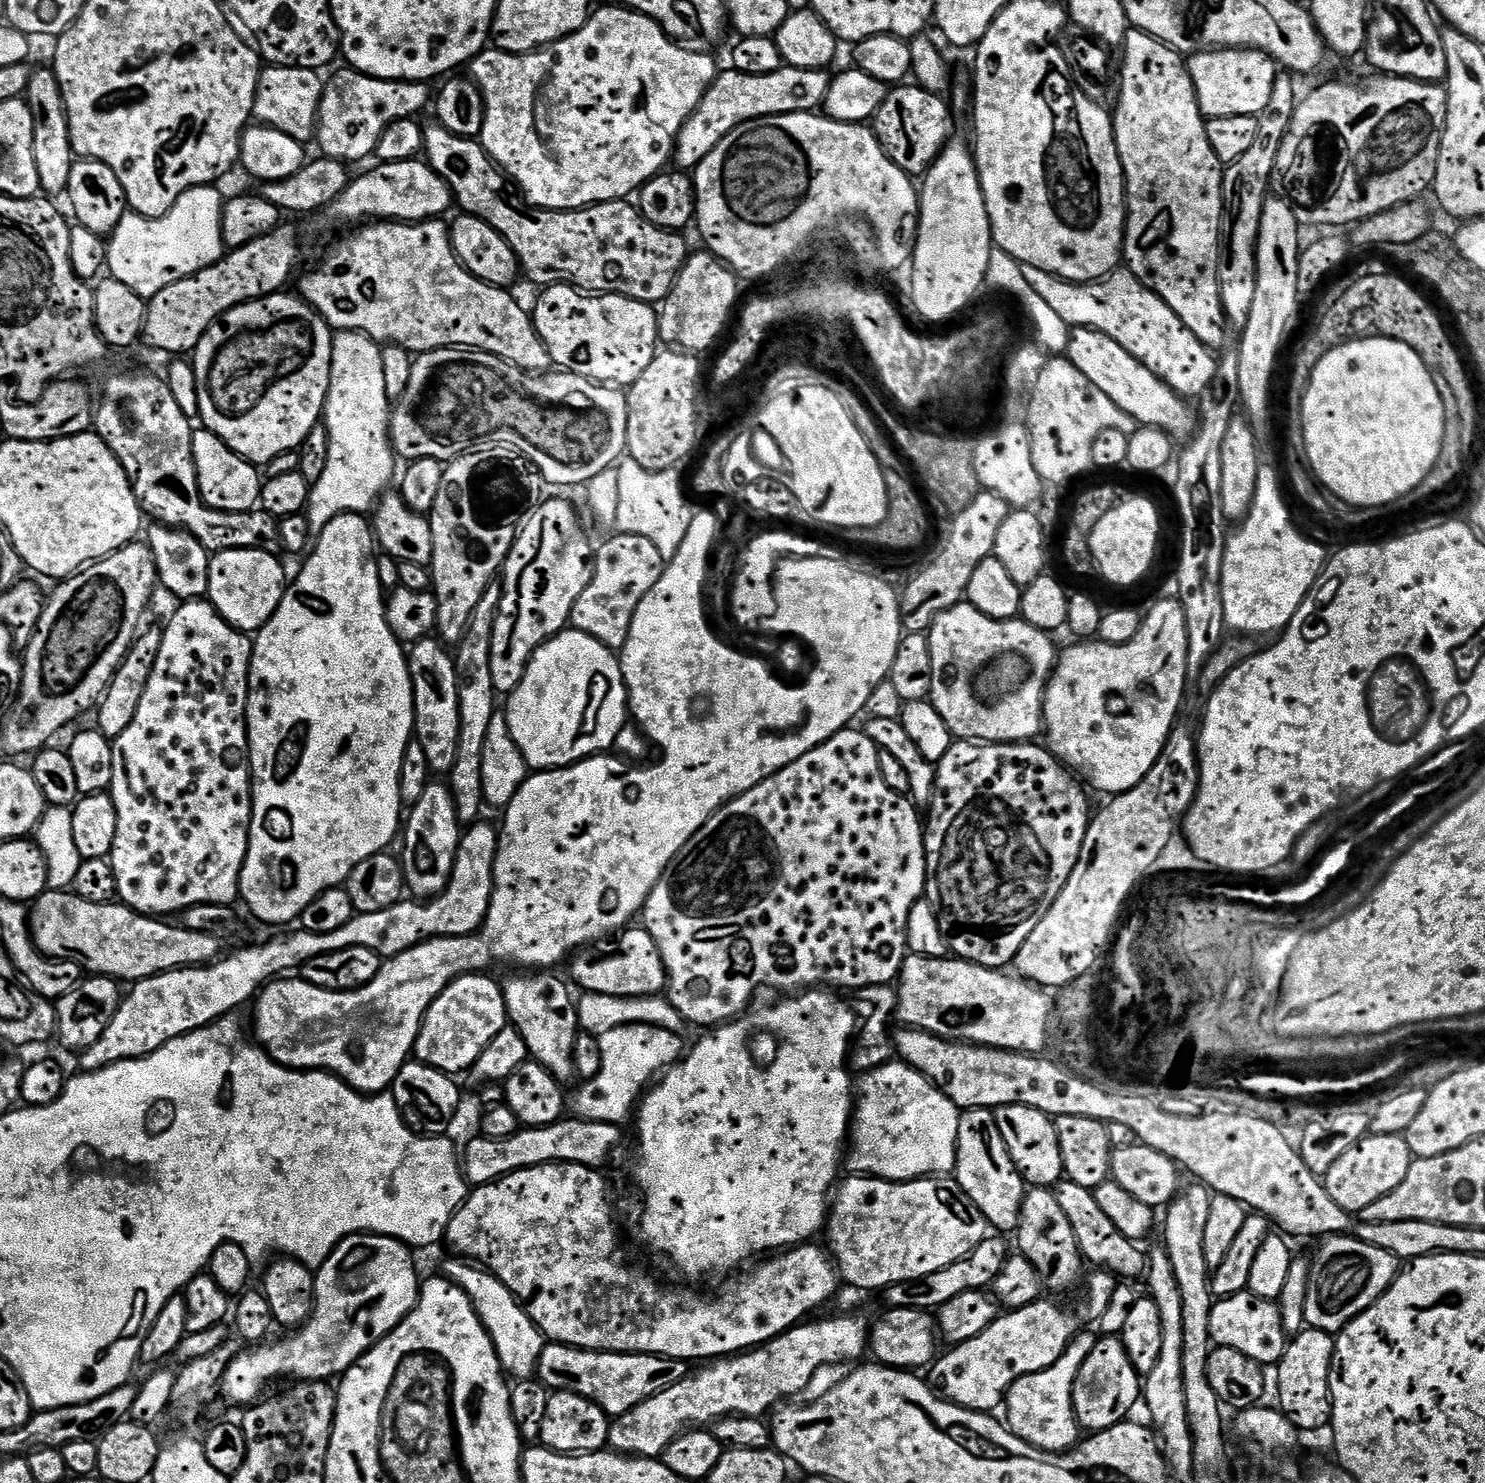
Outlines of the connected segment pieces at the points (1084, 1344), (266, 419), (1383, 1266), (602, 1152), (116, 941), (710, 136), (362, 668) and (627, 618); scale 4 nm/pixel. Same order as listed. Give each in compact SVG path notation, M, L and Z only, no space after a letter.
M1081 1331L1068 1345L1064 1357L1054 1366L1038 1374L1018 1378L1018 1382L1010 1386L1006 1397L1006 1423L1013 1434L1044 1452L1067 1452L1068 1449L1076 1447L1081 1439L1082 1429L1074 1414L1074 1378L1078 1378L1078 1370L1082 1362L1086 1362L1090 1350L1094 1350L1096 1341L1095 1335Z
M276 292L232 308L206 330L194 353L199 423L257 466L267 466L274 458L299 449L310 430L321 423L330 390L334 330L303 298L288 295Z
M1351 1234L1329 1236L1321 1244L1324 1245L1317 1250L1316 1257L1311 1257L1310 1260L1312 1277L1308 1279L1304 1322L1309 1328L1339 1334L1351 1320L1358 1318L1358 1314L1365 1312L1396 1281L1398 1261L1394 1254L1386 1254L1386 1250L1378 1250L1378 1246L1370 1246Z
M561 1118L558 1122L538 1126L521 1127L519 1132L510 1134L510 1138L490 1138L483 1134L462 1148L462 1167L464 1179L469 1185L479 1186L502 1179L506 1174L526 1170L543 1164L581 1164L587 1168L599 1169L612 1156L612 1151L620 1144L621 1125L581 1120L579 1118Z
M49 890L36 899L30 908L32 940L36 949L54 960L73 960L85 973L109 976L117 982L135 982L169 972L175 968L194 968L197 964L211 964L221 955L221 937L205 932L195 932L183 926L175 928L172 922L154 916L143 916L141 912L126 907L119 902L99 904L86 902L72 890Z
M780 68L774 74L755 76L735 70L721 71L716 81L708 88L699 107L684 124L674 149L674 164L680 170L694 170L737 128L746 124L767 120L769 116L794 114L795 112L816 112L823 105L828 94L830 76L824 70L802 70L801 68Z
M347 512L346 514L338 514L338 518L334 518L334 522L330 522L325 528L318 533L314 540L314 547L311 549L310 555L303 561L304 569L289 583L282 602L278 606L278 610L274 610L274 618L270 618L270 622L266 622L266 626L255 633L254 643L252 646L252 665L248 671L248 705L246 706L246 718L248 719L248 760L252 764L252 825L248 831L248 853L244 859L242 866L242 874L240 875L240 894L239 899L248 903L248 908L261 920L264 924L288 924L299 921L300 915L306 910L306 906L310 906L310 902L314 902L314 898L318 898L318 894L322 894L331 888L341 887L347 881L348 875L354 870L354 866L358 866L358 862L366 862L366 858L370 858L374 854L391 849L393 846L392 839L397 839L398 833L402 828L402 805L400 803L400 775L402 774L402 758L406 754L406 746L414 739L414 729L416 727L416 715L414 714L414 694L412 693L412 675L408 669L408 657L406 655L405 645L392 632L392 627L388 621L388 610L386 607L386 591L379 582L378 566L378 541L374 535L373 525L370 523L367 515L358 512Z
M622 531L608 537L609 540L601 548L599 545L595 549L590 586L586 586L586 590L582 590L582 598L574 602L570 624L582 634L598 638L598 642L607 648L622 650L630 638L630 626L634 622L638 602L654 590L658 578L662 578L666 562L650 538Z

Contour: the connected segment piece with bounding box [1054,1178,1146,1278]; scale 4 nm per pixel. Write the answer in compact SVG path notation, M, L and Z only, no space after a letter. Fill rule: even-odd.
M1063 1179L1054 1188L1058 1198L1058 1206L1062 1206L1062 1214L1074 1226L1074 1238L1078 1238L1080 1255L1085 1261L1088 1260L1097 1269L1111 1272L1117 1278L1123 1276L1143 1277L1146 1272L1146 1252L1137 1241L1126 1238L1126 1234L1118 1231L1118 1226L1110 1222L1110 1217L1098 1206L1096 1193L1086 1186L1078 1186L1078 1182L1070 1179Z

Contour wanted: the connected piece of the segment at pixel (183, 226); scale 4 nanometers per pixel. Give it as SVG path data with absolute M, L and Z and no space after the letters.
M198 186L186 190L186 194L182 194L182 198L178 198L178 202L174 202L174 206L162 218L146 218L131 210L125 212L122 222L118 224L107 243L106 268L111 279L122 282L122 286L130 286L134 294L151 298L166 290L166 286L174 286L180 280L190 278L212 264L217 264L226 255L222 238L222 214L226 200L225 197L220 197L218 189L216 186Z

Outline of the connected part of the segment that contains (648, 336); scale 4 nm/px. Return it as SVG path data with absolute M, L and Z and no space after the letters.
M549 284L541 292L544 293L541 294L536 309L531 309L530 315L536 332L542 338L557 369L609 386L630 386L638 378L642 378L642 370L646 370L646 366L650 366L655 358L660 340L660 321L653 305L625 296L585 294L568 284Z

